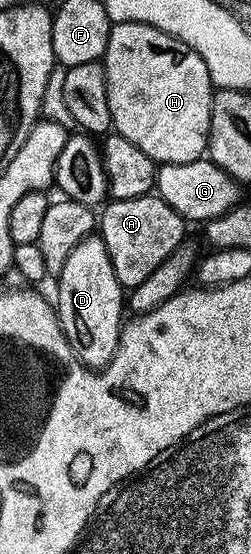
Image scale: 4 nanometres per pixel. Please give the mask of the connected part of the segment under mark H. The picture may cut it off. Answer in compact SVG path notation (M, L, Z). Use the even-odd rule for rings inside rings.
M116 22L110 28L104 65L113 129L124 140L132 140L155 164L188 164L207 153L216 87L208 64L188 44L143 22Z

